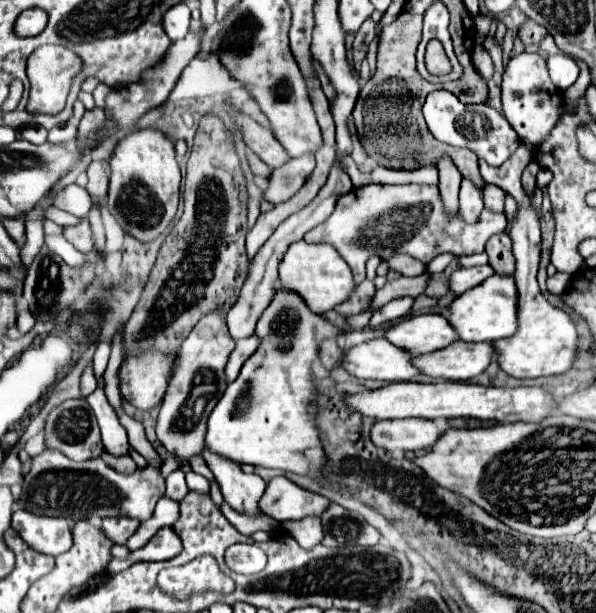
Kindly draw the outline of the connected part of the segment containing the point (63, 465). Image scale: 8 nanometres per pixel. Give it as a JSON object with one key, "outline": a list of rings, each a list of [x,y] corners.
{"outline":[[[45,449],[33,457],[31,471],[23,477],[23,493],[19,499],[21,509],[37,515],[65,517],[133,517],[145,521],[153,515],[157,499],[165,494],[165,479],[160,475],[161,461],[149,461],[145,469],[133,475],[121,475],[111,469],[103,459],[89,459],[83,463],[71,461],[61,451]]]}

